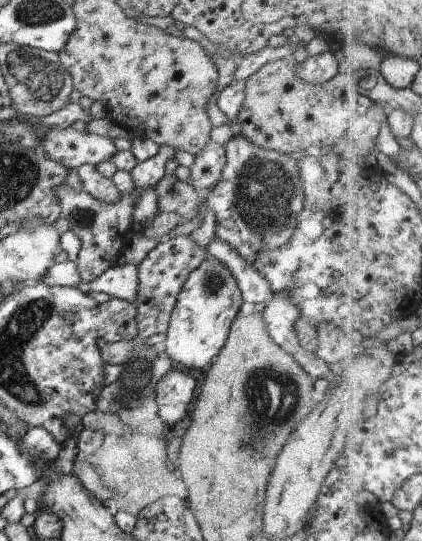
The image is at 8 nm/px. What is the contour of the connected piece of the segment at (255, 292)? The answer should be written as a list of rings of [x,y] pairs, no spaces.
[[[214,236],[206,246],[205,251],[228,267],[240,289],[241,299],[244,302],[256,304],[256,302],[268,300],[272,293],[269,282],[260,274],[258,269],[238,256],[233,248]]]

